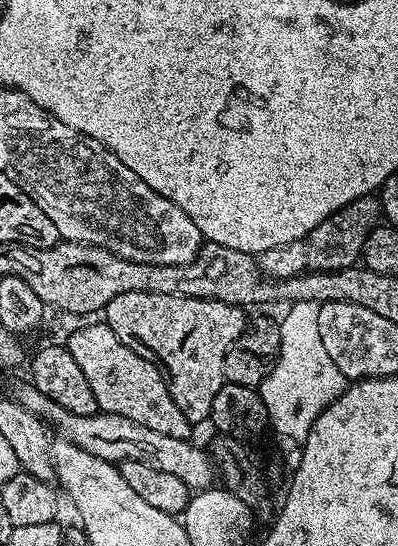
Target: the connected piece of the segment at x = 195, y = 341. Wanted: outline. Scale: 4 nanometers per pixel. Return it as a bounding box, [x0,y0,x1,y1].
[103,292,247,426]

